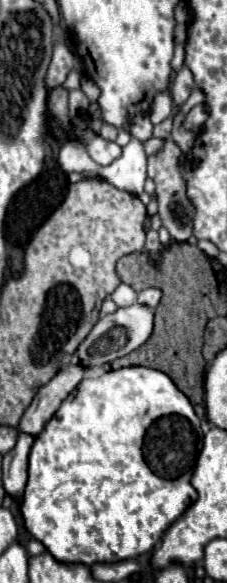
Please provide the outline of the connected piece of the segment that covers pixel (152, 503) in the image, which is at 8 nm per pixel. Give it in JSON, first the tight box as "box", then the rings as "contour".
{"box":[21,366,201,564],"contour":[[[131,366],[121,370],[109,370],[95,378],[83,378],[81,384],[63,400],[59,410],[53,414],[53,418],[45,424],[43,432],[35,438],[29,454],[29,480],[21,502],[21,514],[25,518],[25,526],[31,532],[33,538],[43,542],[43,546],[59,560],[69,564],[95,564],[95,562],[121,562],[127,558],[135,558],[139,554],[145,554],[153,550],[153,546],[161,540],[163,532],[169,528],[171,522],[175,522],[195,500],[197,492],[191,486],[193,468],[197,462],[201,450],[201,428],[199,418],[187,400],[187,396],[173,384],[173,380],[151,368],[143,366]]]}

